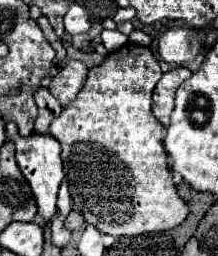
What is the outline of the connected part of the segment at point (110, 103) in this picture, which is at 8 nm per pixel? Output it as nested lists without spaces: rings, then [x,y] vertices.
[[[128,43],[122,49],[110,53],[106,61],[88,71],[84,87],[76,95],[76,99],[62,109],[62,113],[50,123],[50,135],[60,143],[62,149],[82,149],[82,157],[78,153],[66,153],[64,165],[70,165],[70,173],[82,165],[82,181],[90,181],[90,185],[98,185],[102,193],[98,193],[98,201],[102,201],[102,209],[98,215],[84,215],[87,224],[100,229],[100,233],[108,233],[114,237],[134,237],[144,233],[158,233],[178,227],[186,215],[188,205],[180,199],[176,185],[172,183],[172,171],[168,167],[168,153],[164,151],[164,127],[152,115],[152,89],[162,77],[162,69],[154,59],[152,51],[142,45]]]

